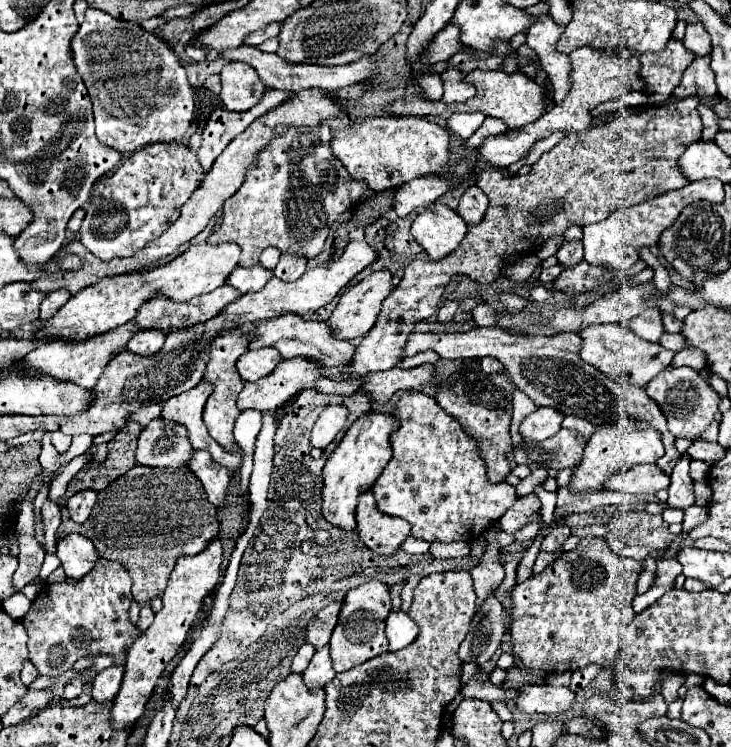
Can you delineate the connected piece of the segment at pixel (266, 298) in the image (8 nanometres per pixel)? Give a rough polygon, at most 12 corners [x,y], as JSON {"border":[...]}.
{"border":[[350,242],[340,258],[294,282],[272,278],[242,294],[204,332],[292,312],[328,302],[376,252]]}

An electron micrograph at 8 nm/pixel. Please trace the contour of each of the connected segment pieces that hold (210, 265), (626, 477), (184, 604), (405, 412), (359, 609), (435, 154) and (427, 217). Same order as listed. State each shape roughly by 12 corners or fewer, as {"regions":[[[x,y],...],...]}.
{"regions":[[[236,242],[190,246],[72,296],[36,338],[86,340],[226,284]],[[656,464],[606,478],[604,488],[656,494],[670,478]],[[220,540],[178,560],[128,650],[112,710],[130,728],[222,572]],[[404,392],[372,490],[428,542],[470,542],[514,506],[432,396]],[[384,582],[346,594],[330,638],[334,672],[384,654]],[[376,116],[332,132],[352,176],[382,192],[448,170],[448,130]],[[434,202],[412,222],[412,236],[440,258],[466,234],[462,216]]]}

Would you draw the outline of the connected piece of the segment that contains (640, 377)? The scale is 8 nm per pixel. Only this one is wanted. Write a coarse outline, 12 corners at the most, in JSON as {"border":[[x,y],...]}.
{"border":[[624,324],[580,332],[580,358],[646,386],[674,358]]}

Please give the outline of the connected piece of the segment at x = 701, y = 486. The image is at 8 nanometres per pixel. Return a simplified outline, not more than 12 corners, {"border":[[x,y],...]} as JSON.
{"border":[[706,480],[694,482],[696,505],[708,506],[712,488]]}

